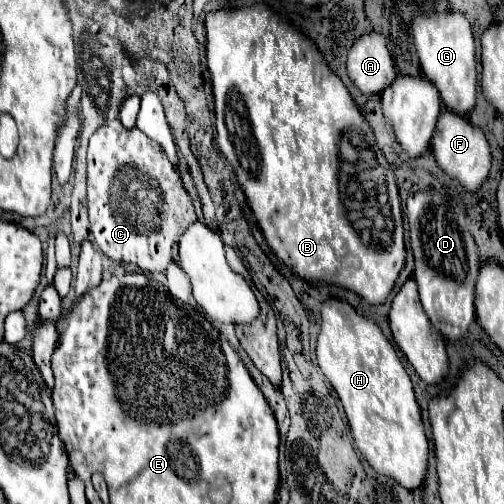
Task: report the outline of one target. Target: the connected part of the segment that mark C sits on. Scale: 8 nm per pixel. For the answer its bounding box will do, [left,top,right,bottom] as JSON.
[87,121,197,273]

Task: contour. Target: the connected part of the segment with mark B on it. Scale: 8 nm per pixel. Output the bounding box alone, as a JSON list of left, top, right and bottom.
[207,7,405,305]

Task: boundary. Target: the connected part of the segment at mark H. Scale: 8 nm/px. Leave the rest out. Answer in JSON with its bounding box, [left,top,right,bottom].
[317,299,429,489]

